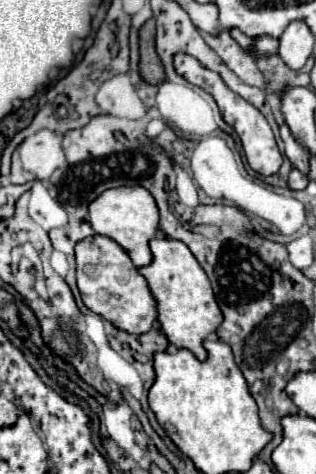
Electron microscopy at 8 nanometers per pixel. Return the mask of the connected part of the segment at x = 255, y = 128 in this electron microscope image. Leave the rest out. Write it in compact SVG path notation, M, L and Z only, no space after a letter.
M175 55L175 69L177 69L177 73L183 75L187 81L191 81L193 85L203 87L205 91L209 91L209 93L215 97L215 101L217 101L217 105L219 105L219 109L221 109L225 121L235 127L235 131L237 131L237 135L239 135L239 139L241 139L241 145L243 145L247 163L251 165L251 169L257 171L259 175L265 175L265 177L277 173L279 167L281 167L281 163L283 163L283 155L281 155L281 151L279 151L279 147L277 147L277 143L275 143L273 131L271 131L267 119L261 115L261 111L259 111L257 107L253 107L251 103L247 103L247 101L245 101L243 97L239 97L237 93L233 93L233 91L221 81L219 75L215 75L215 73L209 71L207 67L201 67L199 61L197 61L197 59L191 59L189 55Z

